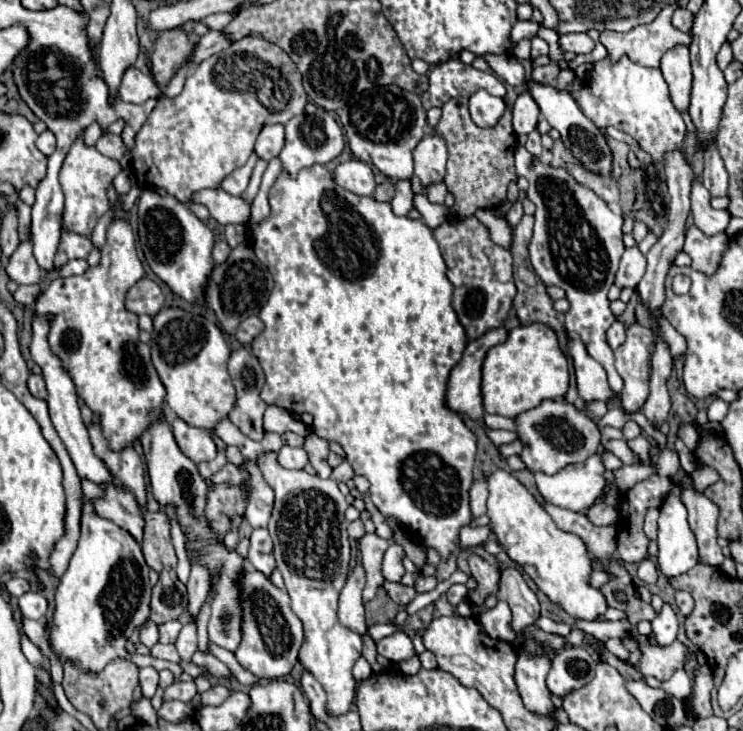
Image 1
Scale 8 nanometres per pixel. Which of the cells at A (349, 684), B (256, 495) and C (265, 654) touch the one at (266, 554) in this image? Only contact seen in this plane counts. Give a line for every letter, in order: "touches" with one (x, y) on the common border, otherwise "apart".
A: touches (272, 547)
B: touches (259, 527)
C: touches (260, 571)

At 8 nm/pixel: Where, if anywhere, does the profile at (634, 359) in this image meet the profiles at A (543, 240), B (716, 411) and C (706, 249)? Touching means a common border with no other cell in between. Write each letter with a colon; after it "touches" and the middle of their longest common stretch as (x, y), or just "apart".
A: touches (618, 372)
B: apart
C: apart

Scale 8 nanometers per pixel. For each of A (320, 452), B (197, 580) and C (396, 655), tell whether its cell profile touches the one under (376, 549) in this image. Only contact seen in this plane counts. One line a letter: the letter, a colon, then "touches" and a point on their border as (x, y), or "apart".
A: apart
B: apart
C: apart

